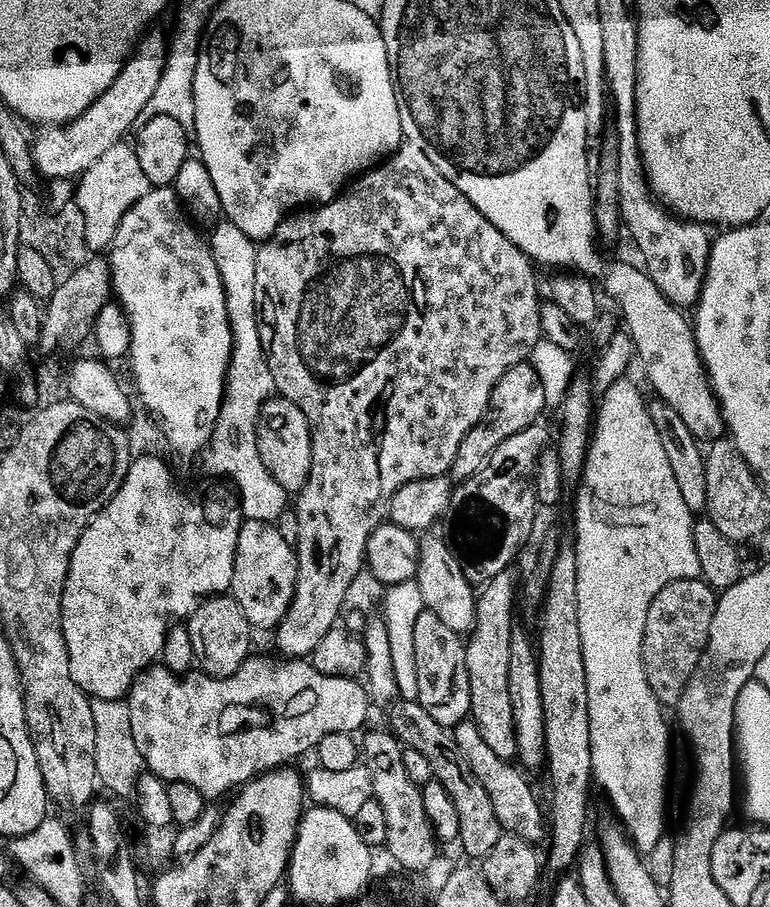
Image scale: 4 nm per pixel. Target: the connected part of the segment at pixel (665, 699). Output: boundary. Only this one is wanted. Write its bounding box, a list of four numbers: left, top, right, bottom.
[644,579,718,705]

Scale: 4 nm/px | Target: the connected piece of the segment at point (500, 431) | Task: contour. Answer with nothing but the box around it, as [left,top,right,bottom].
[451,362,546,482]

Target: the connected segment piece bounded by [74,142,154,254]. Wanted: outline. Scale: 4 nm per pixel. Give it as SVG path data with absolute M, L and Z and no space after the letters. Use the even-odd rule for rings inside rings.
M128 142L120 143L103 154L102 158L79 179L78 184L81 186L74 204L85 218L84 241L96 254L111 249L126 214L134 205L142 202L142 198L146 198L146 194L154 187L142 171L142 162L138 162L135 147Z

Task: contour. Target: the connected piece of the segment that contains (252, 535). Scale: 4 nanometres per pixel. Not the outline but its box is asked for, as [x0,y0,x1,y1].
[232,520,300,631]

